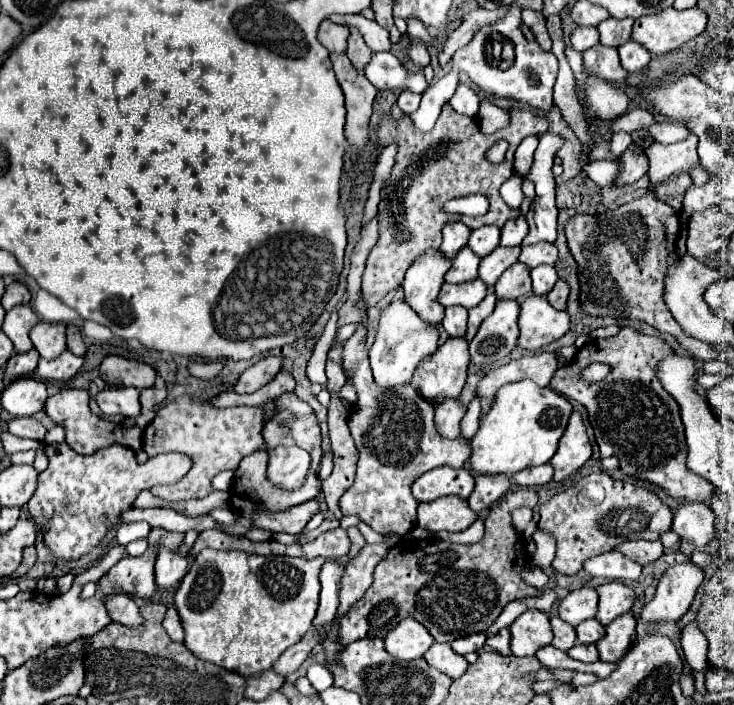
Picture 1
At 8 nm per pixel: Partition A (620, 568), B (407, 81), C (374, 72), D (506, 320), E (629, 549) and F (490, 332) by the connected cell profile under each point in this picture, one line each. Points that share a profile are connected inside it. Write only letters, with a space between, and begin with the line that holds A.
A
B C
D F
E

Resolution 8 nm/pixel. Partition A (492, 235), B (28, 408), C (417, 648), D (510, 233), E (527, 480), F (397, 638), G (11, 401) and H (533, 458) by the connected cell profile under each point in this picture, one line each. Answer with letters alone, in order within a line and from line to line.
A
B G
C F
D
E
H

